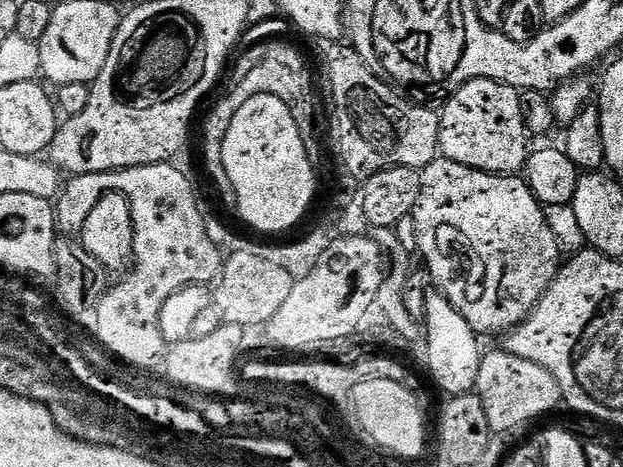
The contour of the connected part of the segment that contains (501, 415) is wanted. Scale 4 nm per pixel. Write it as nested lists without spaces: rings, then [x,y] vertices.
[[[505,351],[481,354],[476,394],[483,403],[484,414],[494,433],[509,430],[513,426],[529,426],[530,421],[553,411],[563,404],[562,392],[556,379],[540,363],[520,359]]]

